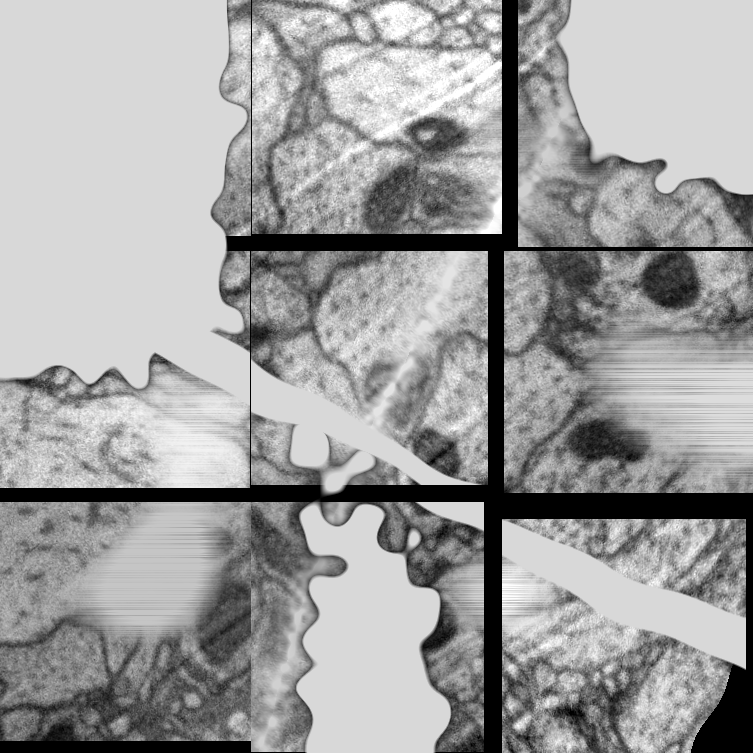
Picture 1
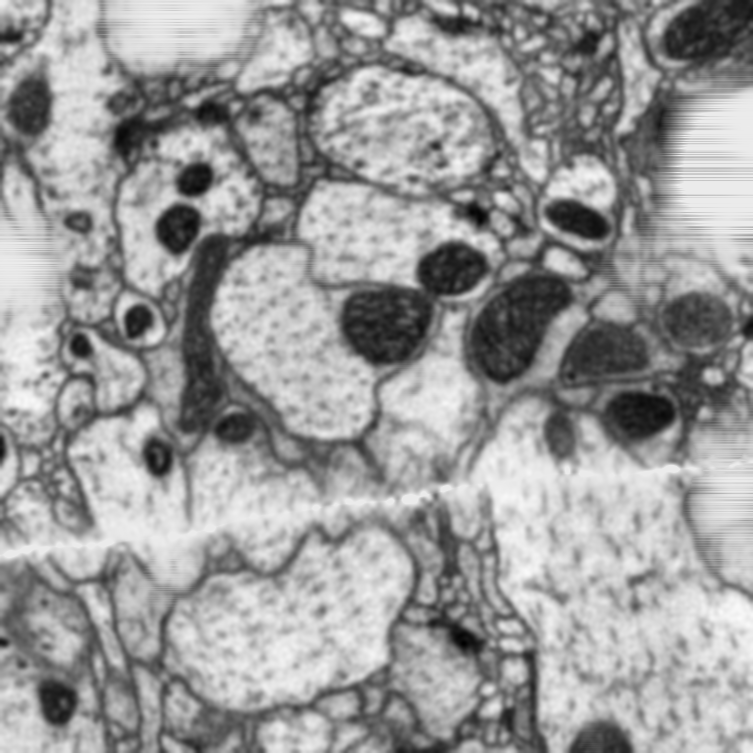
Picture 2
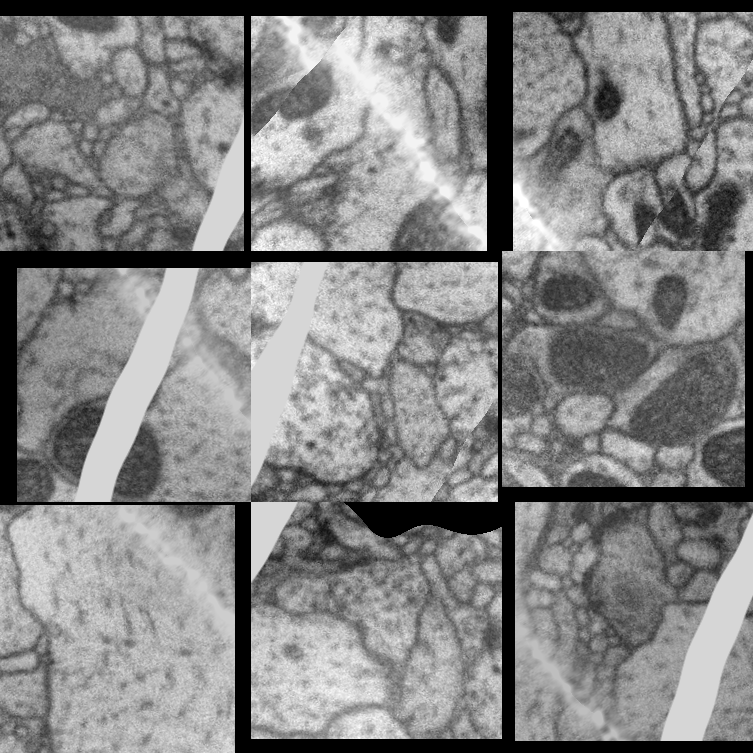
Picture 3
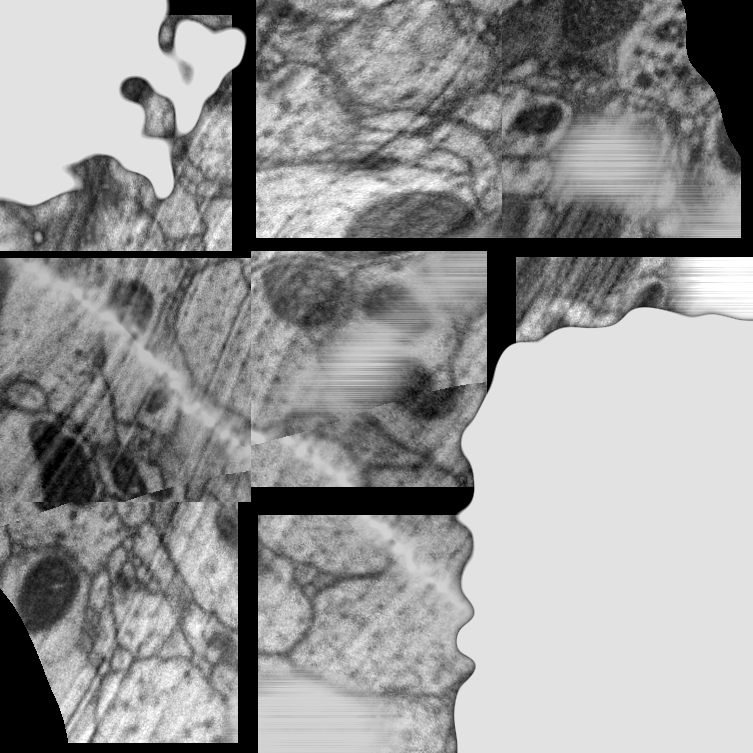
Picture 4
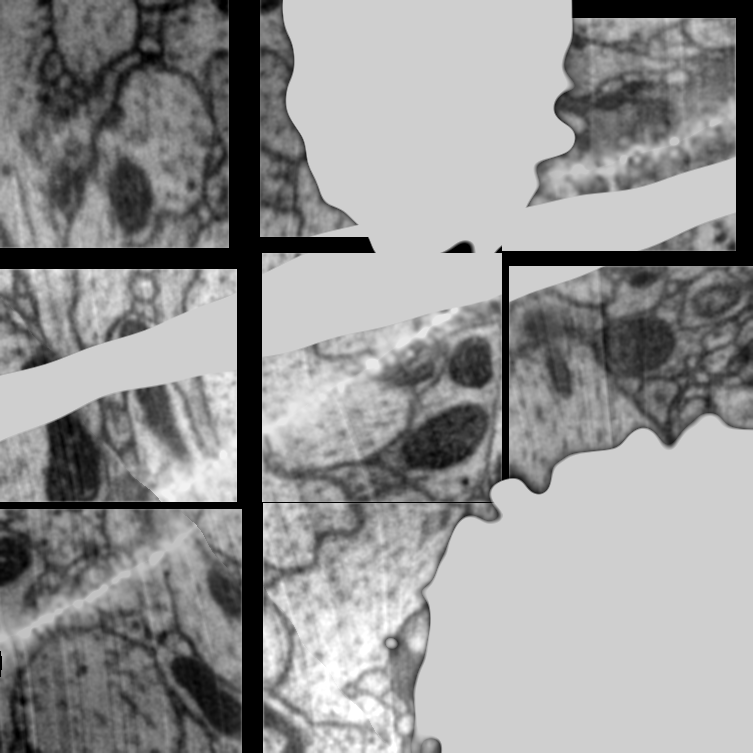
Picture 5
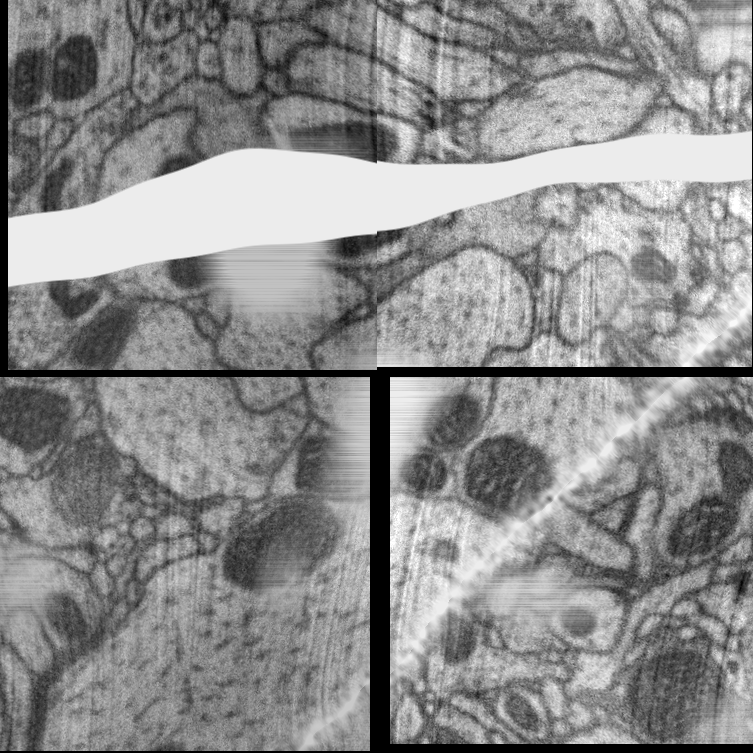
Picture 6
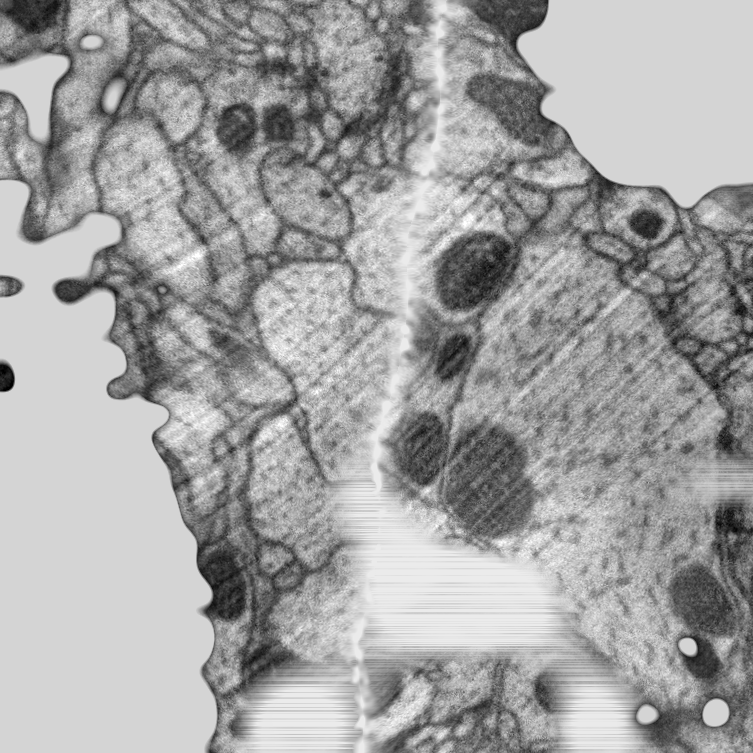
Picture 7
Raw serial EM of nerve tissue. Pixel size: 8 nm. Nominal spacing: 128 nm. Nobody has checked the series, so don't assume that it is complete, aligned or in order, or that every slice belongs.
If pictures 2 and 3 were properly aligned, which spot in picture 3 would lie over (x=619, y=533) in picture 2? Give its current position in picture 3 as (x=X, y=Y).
(x=139, y=694)

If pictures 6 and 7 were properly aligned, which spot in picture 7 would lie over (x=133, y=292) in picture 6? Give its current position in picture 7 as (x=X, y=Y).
(x=235, y=651)

